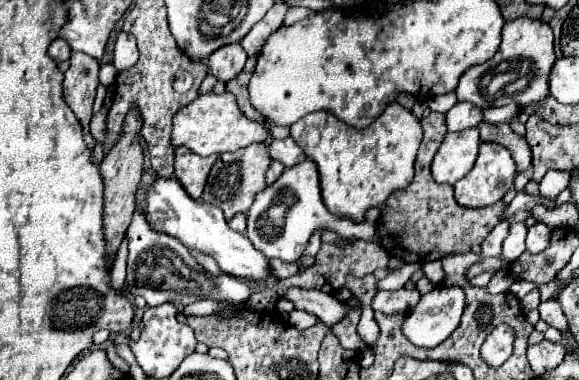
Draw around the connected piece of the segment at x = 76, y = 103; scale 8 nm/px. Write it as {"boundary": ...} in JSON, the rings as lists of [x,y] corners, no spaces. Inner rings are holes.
{"boundary":[[[73,51],[71,67],[67,69],[63,81],[63,93],[67,105],[73,109],[73,113],[79,117],[83,125],[83,139],[89,151],[95,149],[95,139],[89,135],[89,121],[93,115],[97,85],[99,85],[99,63],[85,53]]]}

